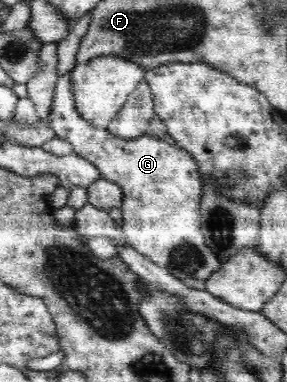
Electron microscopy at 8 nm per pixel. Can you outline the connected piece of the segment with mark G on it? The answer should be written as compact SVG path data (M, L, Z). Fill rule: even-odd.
M71 73L59 76L53 95L53 107L51 107L50 125L54 129L57 138L63 138L73 145L73 151L83 156L90 164L95 165L105 180L113 181L123 190L121 209L123 212L121 229L125 234L128 245L133 246L141 255L147 257L152 263L159 265L171 275L183 280L185 277L204 279L211 277L222 265L220 258L205 243L201 233L200 201L202 196L202 179L198 171L195 158L177 147L170 145L163 139L154 138L145 134L132 139L119 138L109 130L100 129L90 125L75 108L73 98L73 84Z

